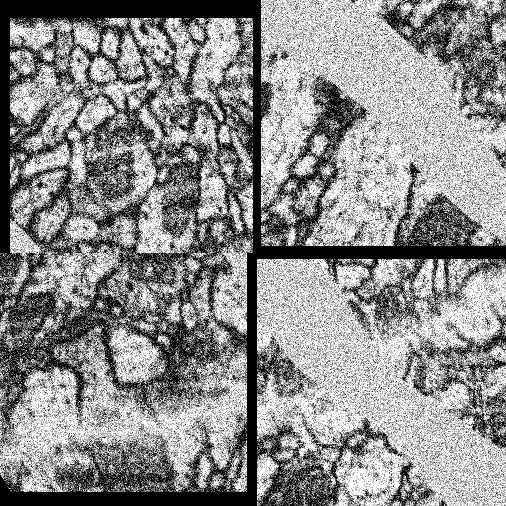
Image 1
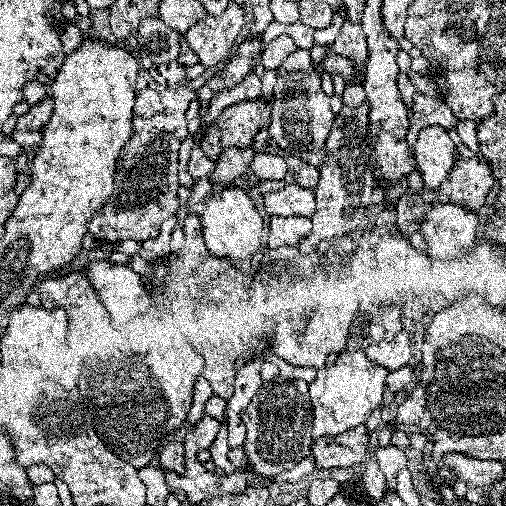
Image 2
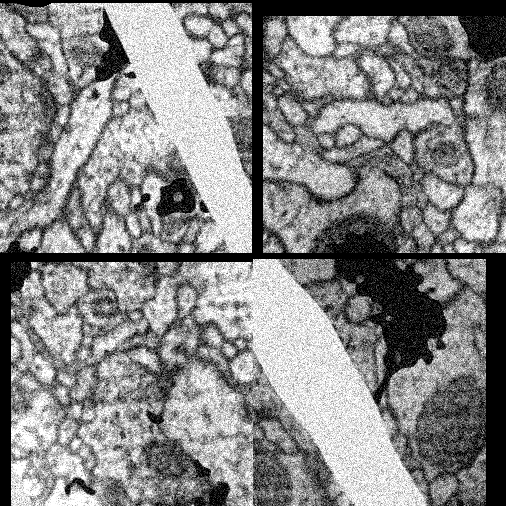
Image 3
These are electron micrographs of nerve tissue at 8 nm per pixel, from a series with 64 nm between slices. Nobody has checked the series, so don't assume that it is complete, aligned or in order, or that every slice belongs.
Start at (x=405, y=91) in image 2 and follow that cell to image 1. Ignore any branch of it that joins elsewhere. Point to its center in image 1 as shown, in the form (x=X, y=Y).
(x=224, y=135)

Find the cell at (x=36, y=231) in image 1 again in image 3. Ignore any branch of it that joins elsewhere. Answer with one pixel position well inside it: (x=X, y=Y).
(x=70, y=467)

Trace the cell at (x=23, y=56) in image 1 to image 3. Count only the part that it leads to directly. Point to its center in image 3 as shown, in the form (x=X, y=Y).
(x=30, y=285)

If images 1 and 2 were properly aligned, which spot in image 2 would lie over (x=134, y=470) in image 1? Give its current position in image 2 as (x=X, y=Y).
(x=127, y=400)

